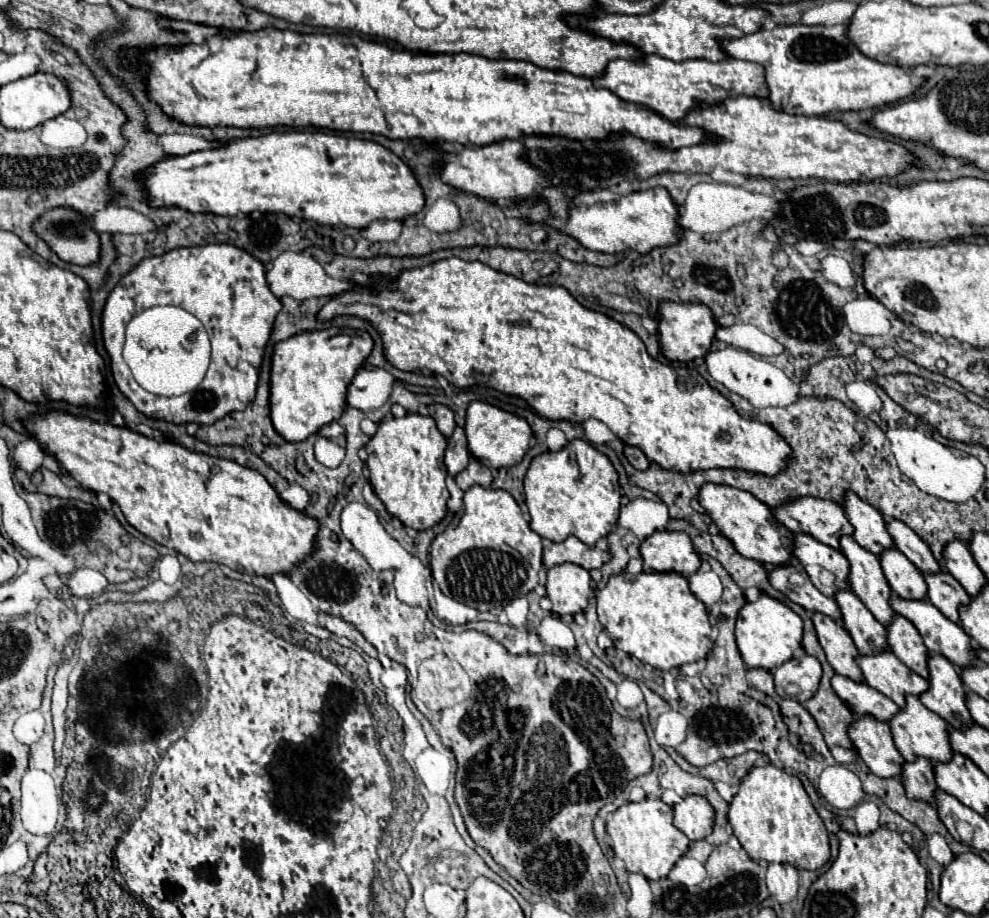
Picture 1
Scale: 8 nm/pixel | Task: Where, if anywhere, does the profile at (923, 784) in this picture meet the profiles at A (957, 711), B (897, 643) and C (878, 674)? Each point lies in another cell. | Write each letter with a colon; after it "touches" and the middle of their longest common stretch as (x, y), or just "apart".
A: apart
B: apart
C: apart

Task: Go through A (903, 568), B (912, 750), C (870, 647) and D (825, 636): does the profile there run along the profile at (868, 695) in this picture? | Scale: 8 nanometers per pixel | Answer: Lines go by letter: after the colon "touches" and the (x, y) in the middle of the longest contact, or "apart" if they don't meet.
A: apart
B: touches (894, 714)
C: apart
D: touches (848, 676)

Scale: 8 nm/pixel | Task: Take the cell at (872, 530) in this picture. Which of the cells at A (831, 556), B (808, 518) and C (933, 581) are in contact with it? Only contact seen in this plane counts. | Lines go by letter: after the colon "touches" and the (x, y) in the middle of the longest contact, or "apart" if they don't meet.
A: apart
B: touches (847, 519)
C: apart

